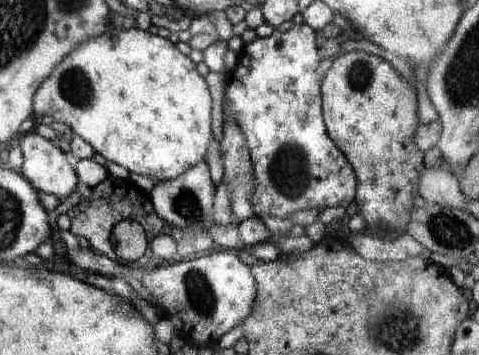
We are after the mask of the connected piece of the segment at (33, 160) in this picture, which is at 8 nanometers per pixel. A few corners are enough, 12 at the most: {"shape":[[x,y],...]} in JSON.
{"shape":[[33,130],[20,139],[19,172],[59,200],[76,189],[67,154]]}

